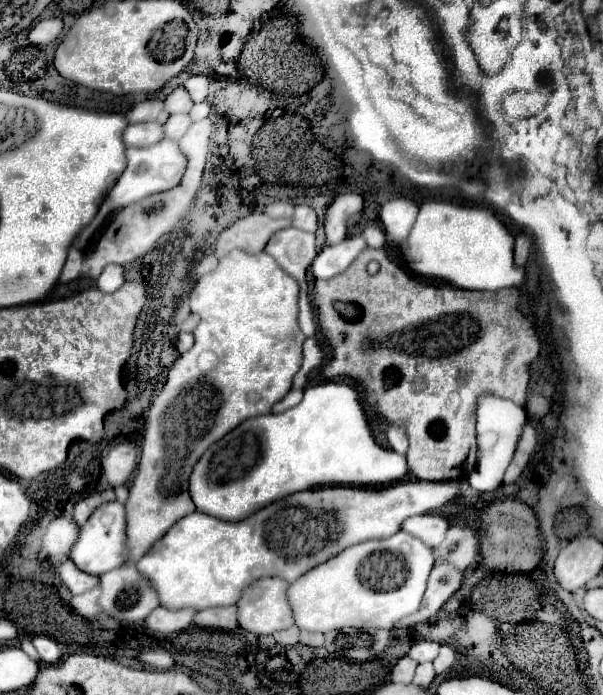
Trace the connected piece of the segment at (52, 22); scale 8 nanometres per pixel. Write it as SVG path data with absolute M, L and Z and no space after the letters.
M52 17L52 19L42 19L38 21L32 31L28 33L28 39L34 45L48 45L54 43L62 33L62 19L60 17Z

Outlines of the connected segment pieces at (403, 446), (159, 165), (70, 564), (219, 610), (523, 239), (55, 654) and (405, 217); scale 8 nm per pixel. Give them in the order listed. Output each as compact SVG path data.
M390 425L386 437L388 437L390 447L392 447L396 453L406 453L406 449L408 449L408 435L406 435L404 425Z
M164 139L152 147L144 147L144 149L136 149L136 147L130 147L128 149L128 167L126 171L122 173L122 177L118 179L118 183L114 185L114 189L106 195L96 219L82 231L82 235L74 241L74 247L78 251L84 251L90 243L90 239L96 235L96 231L102 227L102 223L114 213L114 211L120 211L132 203L138 203L140 199L146 199L150 195L156 195L156 193L162 193L162 191L168 191L168 189L174 189L182 177L184 177L184 171L186 171L186 165L188 165L188 159L186 155L180 151L180 145L178 141L172 141L172 139Z
M64 561L60 565L60 577L62 577L62 581L68 585L68 589L74 595L84 593L84 591L90 591L92 587L96 587L100 583L100 577L90 575L90 573L84 573L82 569L78 569L74 565L74 561Z
M232 605L232 607L212 607L212 609L198 611L196 617L194 617L194 623L202 625L202 627L216 627L216 629L232 631L232 629L238 627L236 605Z
M520 233L516 237L516 249L514 249L514 261L516 265L524 265L528 261L528 255L530 255L530 245L532 245L532 239L524 233Z
M36 635L32 639L32 643L40 655L40 661L44 661L44 663L56 663L62 657L58 643L46 635Z
M408 197L390 199L380 207L380 221L384 225L384 231L394 237L398 243L408 239L408 233L418 217L420 205Z

